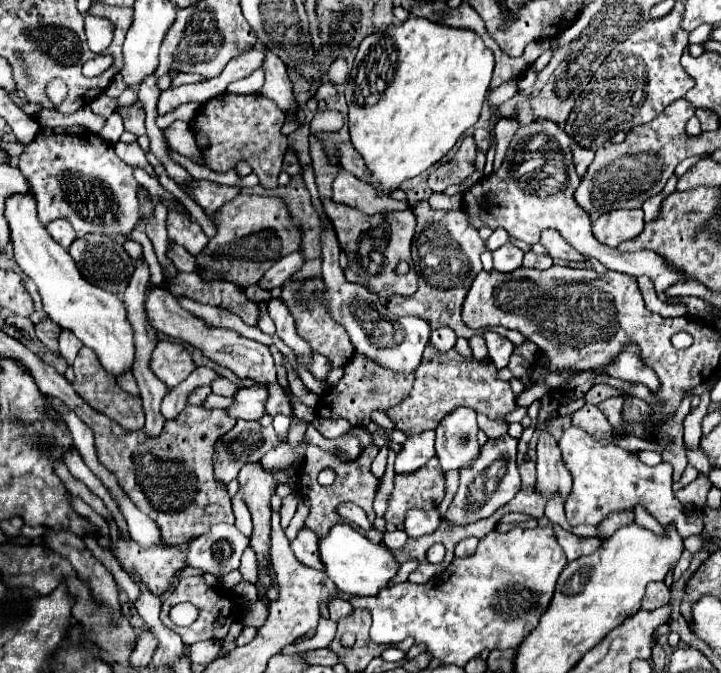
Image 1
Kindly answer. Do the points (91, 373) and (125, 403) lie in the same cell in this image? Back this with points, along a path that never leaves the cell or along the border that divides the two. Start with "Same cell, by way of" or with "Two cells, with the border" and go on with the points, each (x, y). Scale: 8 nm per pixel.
Same cell, by way of (110, 387)

